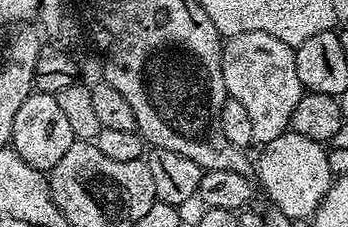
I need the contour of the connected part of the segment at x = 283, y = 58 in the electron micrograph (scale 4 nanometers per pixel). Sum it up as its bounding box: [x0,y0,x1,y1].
[222,31,306,146]

